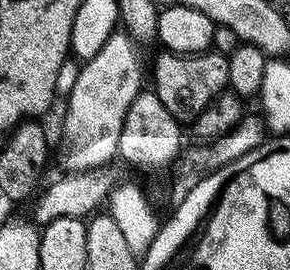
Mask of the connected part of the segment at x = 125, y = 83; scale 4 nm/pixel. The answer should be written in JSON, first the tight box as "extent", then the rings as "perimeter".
{"extent":[63,29,144,171],"perimeter":[[[116,29],[105,41],[101,53],[86,60],[77,73],[77,81],[73,81],[73,89],[65,96],[67,112],[63,115],[63,171],[92,171],[98,167],[106,167],[119,153],[121,129],[125,125],[125,117],[129,113],[129,105],[144,90],[143,63],[139,60],[140,48],[126,30]]]}

